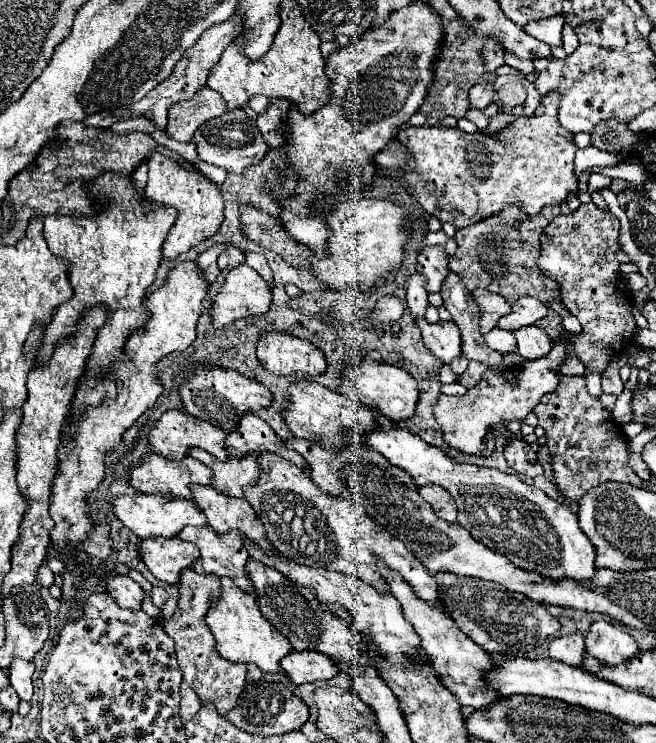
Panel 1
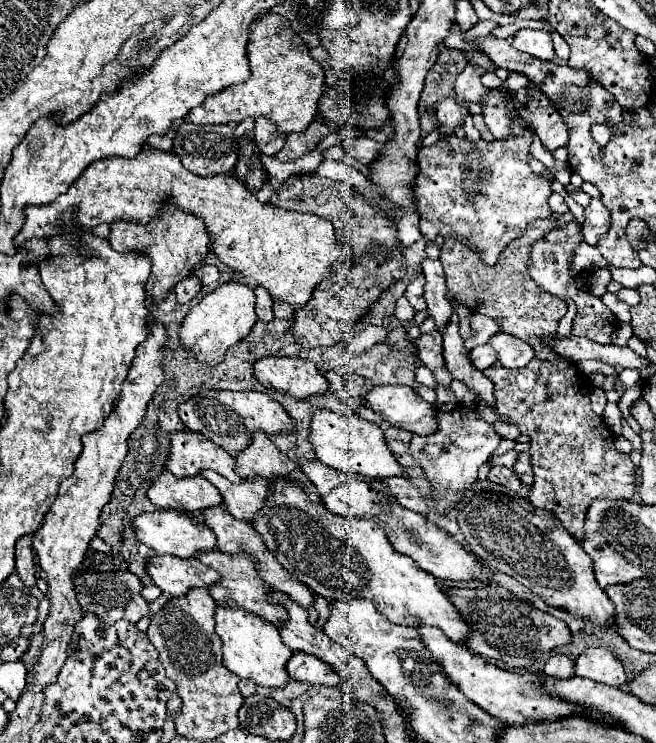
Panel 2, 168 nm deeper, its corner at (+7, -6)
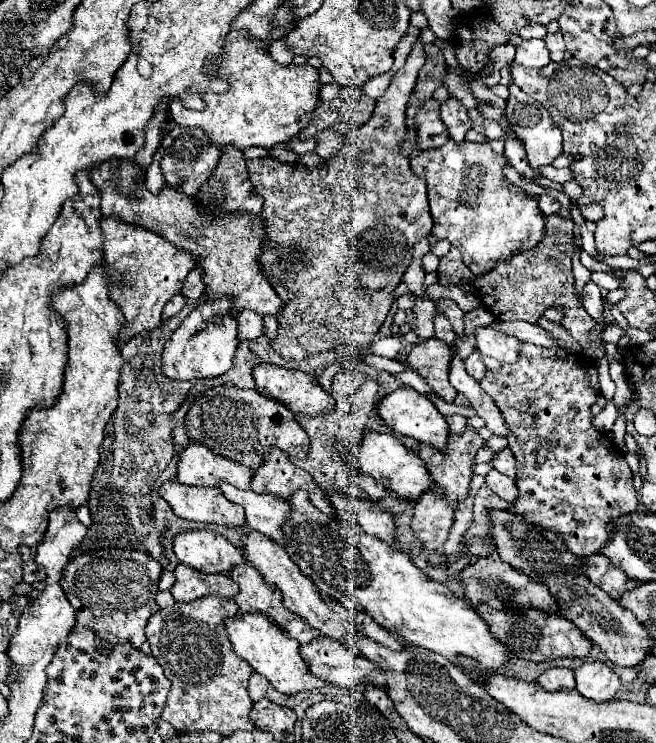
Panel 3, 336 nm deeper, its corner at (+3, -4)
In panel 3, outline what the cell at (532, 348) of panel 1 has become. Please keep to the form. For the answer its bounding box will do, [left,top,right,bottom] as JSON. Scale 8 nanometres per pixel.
[476,328,520,362]

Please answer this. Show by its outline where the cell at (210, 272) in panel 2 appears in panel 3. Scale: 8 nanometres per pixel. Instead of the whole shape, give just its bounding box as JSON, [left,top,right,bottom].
[182,268,204,300]

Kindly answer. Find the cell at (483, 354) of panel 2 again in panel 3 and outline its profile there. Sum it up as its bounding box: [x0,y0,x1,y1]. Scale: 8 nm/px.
[464,352,486,380]

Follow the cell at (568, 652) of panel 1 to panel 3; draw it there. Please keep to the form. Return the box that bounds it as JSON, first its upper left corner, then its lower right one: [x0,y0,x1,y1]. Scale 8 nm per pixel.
[536,668,574,692]

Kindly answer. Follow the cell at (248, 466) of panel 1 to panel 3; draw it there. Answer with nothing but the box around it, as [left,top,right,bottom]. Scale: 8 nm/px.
[220,482,290,546]

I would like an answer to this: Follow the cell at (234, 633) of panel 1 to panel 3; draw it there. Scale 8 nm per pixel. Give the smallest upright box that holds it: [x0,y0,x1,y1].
[226,612,326,694]

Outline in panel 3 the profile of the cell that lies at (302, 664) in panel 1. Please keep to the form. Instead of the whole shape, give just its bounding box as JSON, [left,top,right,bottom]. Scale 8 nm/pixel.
[300,636,386,688]

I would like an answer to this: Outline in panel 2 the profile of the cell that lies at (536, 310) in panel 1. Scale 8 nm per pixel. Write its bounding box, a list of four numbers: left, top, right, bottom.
[464,314,500,350]

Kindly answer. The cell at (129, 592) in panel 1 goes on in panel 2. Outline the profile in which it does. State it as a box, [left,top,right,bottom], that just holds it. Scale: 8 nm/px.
[74,566,148,624]

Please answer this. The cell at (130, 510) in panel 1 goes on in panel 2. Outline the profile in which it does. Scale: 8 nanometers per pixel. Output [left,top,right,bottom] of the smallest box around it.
[132,510,216,558]

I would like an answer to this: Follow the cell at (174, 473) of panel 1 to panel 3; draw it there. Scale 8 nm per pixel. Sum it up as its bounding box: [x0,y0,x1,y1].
[160,480,244,528]

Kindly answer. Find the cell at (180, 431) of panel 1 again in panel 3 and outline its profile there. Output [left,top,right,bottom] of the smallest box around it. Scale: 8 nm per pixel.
[176,442,254,490]

